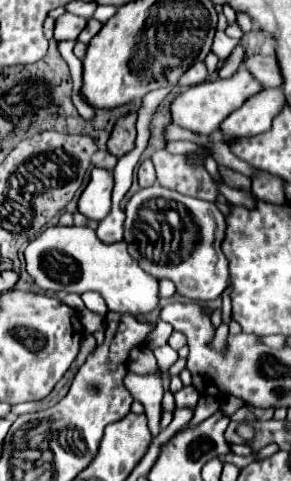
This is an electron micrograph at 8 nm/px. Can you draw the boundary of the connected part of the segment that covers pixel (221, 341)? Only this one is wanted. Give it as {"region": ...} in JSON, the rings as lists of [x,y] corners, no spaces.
{"region":[[[225,323],[219,325],[219,329],[215,331],[215,337],[211,339],[211,347],[213,349],[225,349],[227,347],[227,333],[229,333],[229,327]]]}

